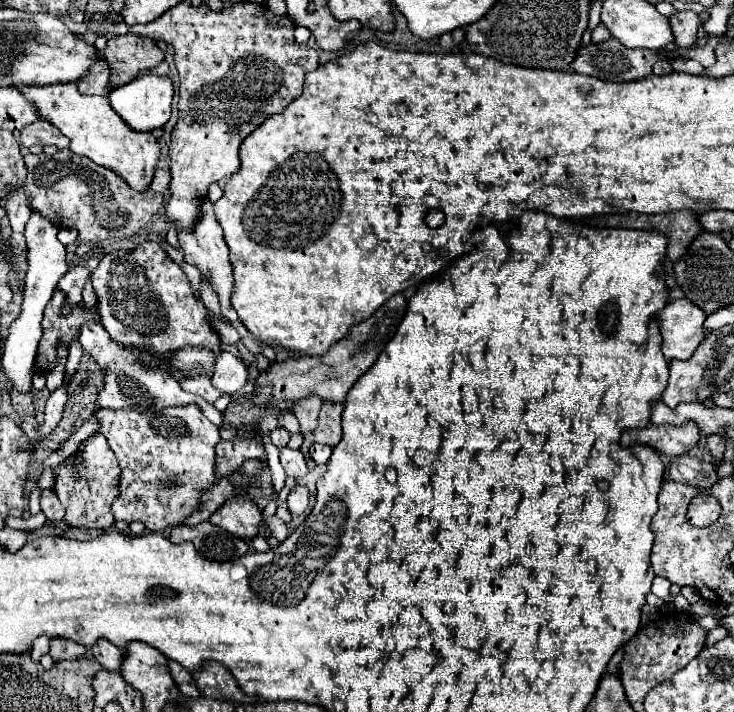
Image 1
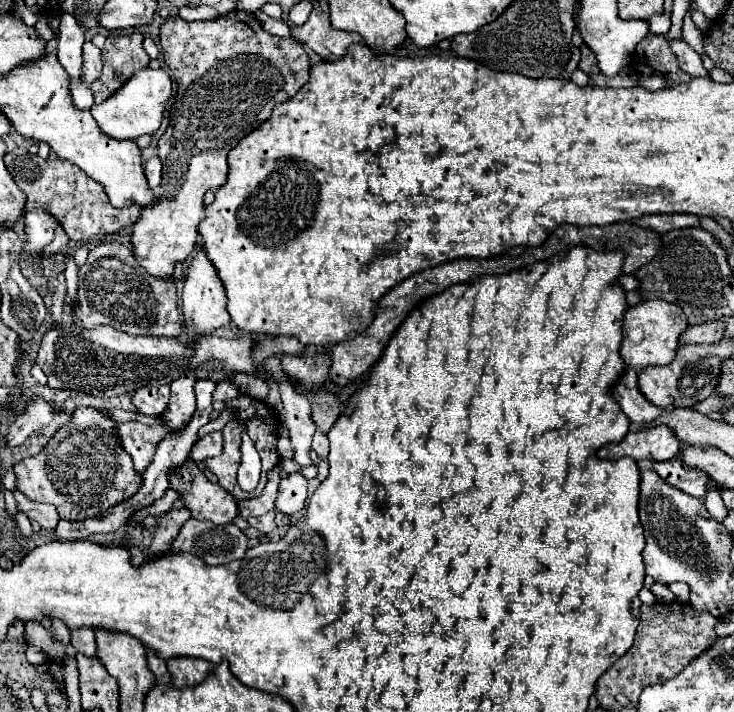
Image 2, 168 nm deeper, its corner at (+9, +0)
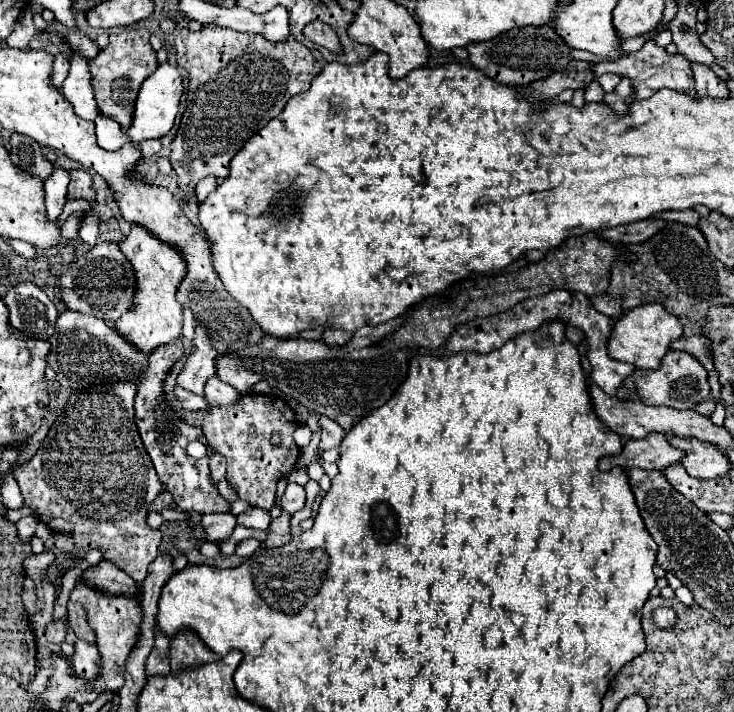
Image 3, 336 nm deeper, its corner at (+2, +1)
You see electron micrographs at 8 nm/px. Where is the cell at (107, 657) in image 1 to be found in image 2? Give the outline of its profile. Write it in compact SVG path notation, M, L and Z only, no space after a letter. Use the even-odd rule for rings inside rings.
M80 629L72 633L72 647L86 655L86 657L96 657L96 637L92 629Z

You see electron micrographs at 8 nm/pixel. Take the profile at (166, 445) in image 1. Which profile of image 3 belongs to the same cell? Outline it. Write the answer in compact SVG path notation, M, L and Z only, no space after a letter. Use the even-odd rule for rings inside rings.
M199 324L195 328L195 352L187 356L185 368L179 374L179 386L197 394L203 394L205 382L215 376L215 348L207 336L207 330Z

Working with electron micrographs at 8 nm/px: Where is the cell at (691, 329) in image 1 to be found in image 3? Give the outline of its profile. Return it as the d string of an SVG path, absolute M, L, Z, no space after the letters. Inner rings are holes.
M643 304L643 306L629 310L615 322L607 348L609 348L609 356L613 360L627 362L641 370L655 370L655 368L659 368L661 358L669 350L669 344L673 340L681 338L681 334L683 334L681 322L673 314L665 312L665 308L661 304Z

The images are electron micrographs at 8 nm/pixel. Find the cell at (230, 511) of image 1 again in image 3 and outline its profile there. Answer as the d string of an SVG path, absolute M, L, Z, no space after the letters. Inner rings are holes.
M173 340L169 344L161 344L151 352L151 364L143 372L143 380L139 380L137 396L135 396L135 422L139 426L139 434L143 438L143 444L153 460L153 466L159 474L159 480L167 486L167 490L173 494L175 504L181 510L195 510L199 514L209 512L229 512L229 502L219 494L219 490L209 480L209 460L207 458L191 458L187 452L187 444L191 440L205 442L205 436L201 428L187 424L183 418L177 416L177 412L169 406L169 402L163 398L163 382L173 368L173 364L185 354L185 346L181 340Z

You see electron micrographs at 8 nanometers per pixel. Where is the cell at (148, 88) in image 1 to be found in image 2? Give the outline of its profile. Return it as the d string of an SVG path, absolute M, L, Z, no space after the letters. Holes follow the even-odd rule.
M142 69L134 73L124 87L118 89L118 93L112 93L106 101L100 105L94 105L90 109L92 117L98 121L100 129L114 137L114 139L136 139L146 133L156 133L160 123L162 123L162 113L164 105L172 93L172 81L162 69Z

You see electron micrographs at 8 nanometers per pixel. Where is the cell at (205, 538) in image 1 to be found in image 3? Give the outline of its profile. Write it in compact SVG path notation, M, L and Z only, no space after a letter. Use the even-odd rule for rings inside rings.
M231 512L229 514L203 514L201 526L205 530L205 540L217 544L219 540L231 536L233 528L237 526L237 520Z

